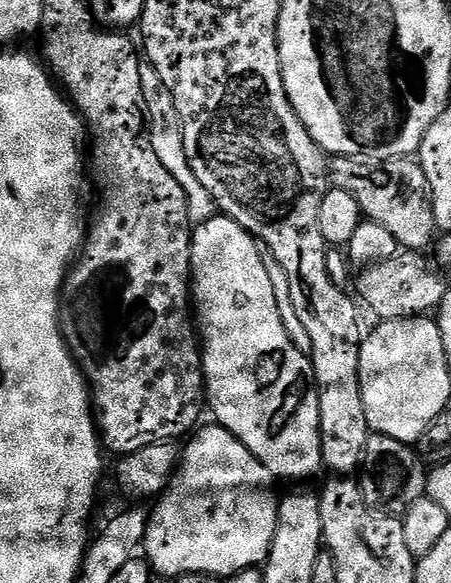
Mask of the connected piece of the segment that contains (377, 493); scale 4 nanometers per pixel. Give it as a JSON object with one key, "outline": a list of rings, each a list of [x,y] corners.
{"outline":[[[373,431],[361,452],[359,480],[363,499],[370,507],[378,513],[404,515],[415,499],[426,496],[427,466],[412,444],[396,435],[388,437],[385,433]]]}

